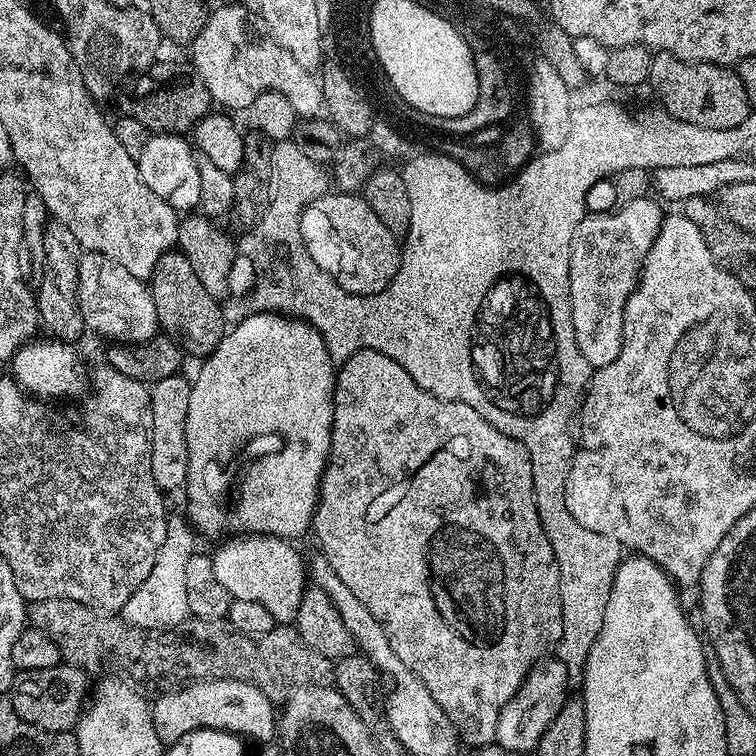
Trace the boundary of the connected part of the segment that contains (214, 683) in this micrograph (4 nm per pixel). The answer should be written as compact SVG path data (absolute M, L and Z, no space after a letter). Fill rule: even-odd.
M197 680L195 682L189 682L175 690L165 691L163 694L157 696L160 697L157 698L156 704L154 700L154 703L151 705L152 721L154 722L154 730L158 734L161 745L164 746L174 743L175 740L178 740L178 742L183 741L192 731L196 731L199 728L213 728L216 731L230 732L241 738L247 738L247 736L268 736L264 738L272 738L278 732L278 712L277 709L272 709L275 708L274 702L270 698L266 698L266 694L262 694L262 690L258 690L258 686L250 686L250 682L238 682L237 680Z

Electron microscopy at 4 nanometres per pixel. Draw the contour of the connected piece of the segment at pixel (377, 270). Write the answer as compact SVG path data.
M329 194L320 196L313 202L307 204L300 219L302 238L306 246L311 248L312 256L318 262L318 266L327 268L336 277L338 286L345 288L347 292L353 292L359 296L378 294L394 278L394 274L400 265L401 245L397 236L378 219L378 214L370 210L370 206L364 201L360 194Z

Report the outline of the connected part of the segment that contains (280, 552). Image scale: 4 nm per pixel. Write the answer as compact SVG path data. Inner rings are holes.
M245 535L243 538L228 538L211 553L214 576L231 594L233 600L246 602L262 602L270 614L274 614L277 625L288 626L295 621L298 606L302 604L302 594L306 587L306 564L300 561L300 556L291 548L289 541L282 536Z

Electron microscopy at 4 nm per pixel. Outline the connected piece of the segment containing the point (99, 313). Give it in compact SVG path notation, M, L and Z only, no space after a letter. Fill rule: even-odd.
M84 252L78 266L78 302L87 331L105 336L117 344L141 344L160 332L158 310L154 310L151 287L134 278L118 262L110 262L106 254Z

